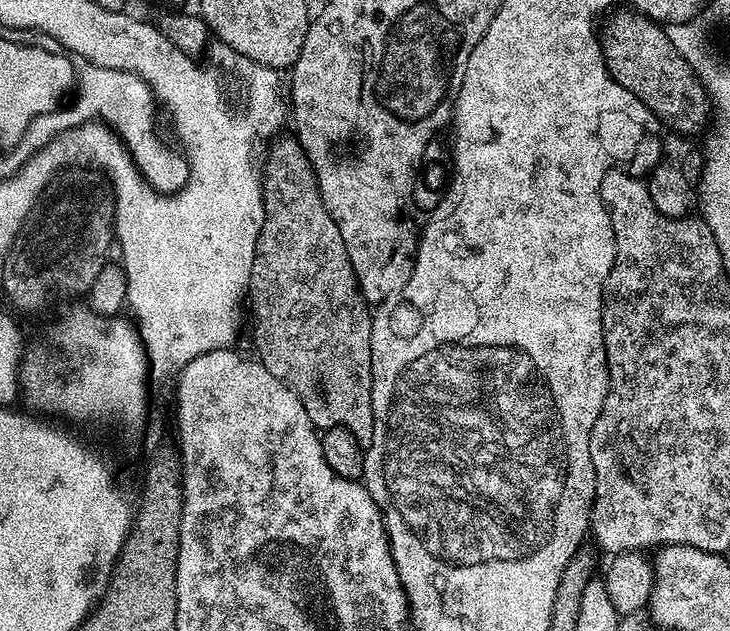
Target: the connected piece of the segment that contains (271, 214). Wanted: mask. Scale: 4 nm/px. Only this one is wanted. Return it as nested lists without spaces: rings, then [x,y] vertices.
[[[284,134],[271,141],[262,164],[262,183],[264,185],[264,225],[258,234],[258,246],[254,254],[254,266],[248,283],[247,299],[252,299],[252,332],[256,335],[256,352],[260,363],[274,374],[287,388],[292,388],[294,394],[306,406],[306,414],[310,422],[318,430],[325,428],[341,428],[350,430],[354,438],[358,438],[360,447],[367,450],[374,438],[374,414],[372,413],[372,351],[370,350],[370,334],[372,333],[372,312],[356,281],[354,270],[350,266],[350,258],[346,254],[346,242],[342,242],[342,234],[338,234],[338,226],[334,226],[334,218],[330,218],[326,206],[322,202],[322,194],[318,188],[316,175],[310,162],[295,135]]]

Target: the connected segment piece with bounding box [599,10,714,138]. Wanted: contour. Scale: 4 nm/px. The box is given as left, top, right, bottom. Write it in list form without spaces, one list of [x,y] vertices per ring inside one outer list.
[[[613,11],[603,21],[599,33],[604,61],[614,82],[642,101],[665,129],[692,138],[696,136],[695,132],[703,133],[709,127],[714,112],[712,102],[696,69],[676,49],[671,35],[667,31],[664,33],[656,24],[659,23],[653,17],[642,12]]]

